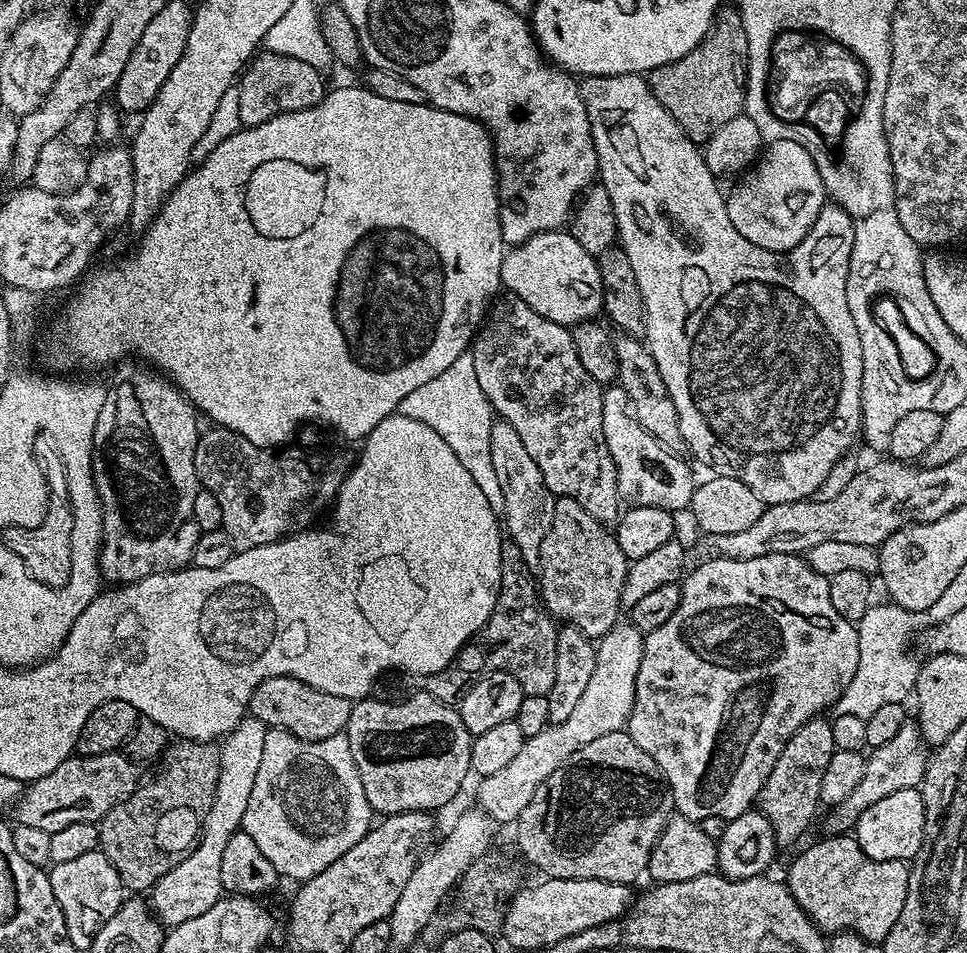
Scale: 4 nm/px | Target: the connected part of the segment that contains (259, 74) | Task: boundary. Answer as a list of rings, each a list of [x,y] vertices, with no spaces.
[[[267,50],[252,57],[250,63],[239,75],[238,114],[243,127],[253,128],[262,122],[270,122],[270,118],[281,116],[287,112],[306,110],[326,95],[321,69],[298,58],[286,57],[280,53]]]

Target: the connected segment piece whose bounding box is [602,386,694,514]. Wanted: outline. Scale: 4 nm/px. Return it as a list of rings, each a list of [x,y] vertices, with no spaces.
[[[608,386],[603,389],[602,398],[602,434],[606,434],[606,446],[610,446],[610,458],[614,458],[616,467],[616,481],[618,482],[618,494],[621,501],[628,506],[654,506],[673,514],[680,514],[680,511],[687,509],[692,502],[692,490],[694,479],[688,464],[679,460],[672,452],[667,452],[661,441],[653,438],[639,422],[630,407],[629,389]]]

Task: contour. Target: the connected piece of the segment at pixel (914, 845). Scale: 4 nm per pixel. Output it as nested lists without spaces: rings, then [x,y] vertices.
[[[920,788],[910,790],[897,790],[882,802],[874,802],[858,818],[854,835],[858,846],[870,858],[875,860],[902,860],[911,861],[920,852],[924,845],[924,837],[928,824],[928,812],[924,809],[924,796]]]

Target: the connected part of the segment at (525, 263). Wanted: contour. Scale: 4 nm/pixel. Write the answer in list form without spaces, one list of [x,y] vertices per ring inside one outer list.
[[[567,230],[534,234],[526,242],[509,247],[504,253],[500,283],[507,291],[512,292],[530,310],[538,310],[542,318],[550,318],[550,322],[558,322],[565,326],[581,324],[587,320],[596,320],[604,307],[605,277],[597,257],[587,253],[574,240]]]

